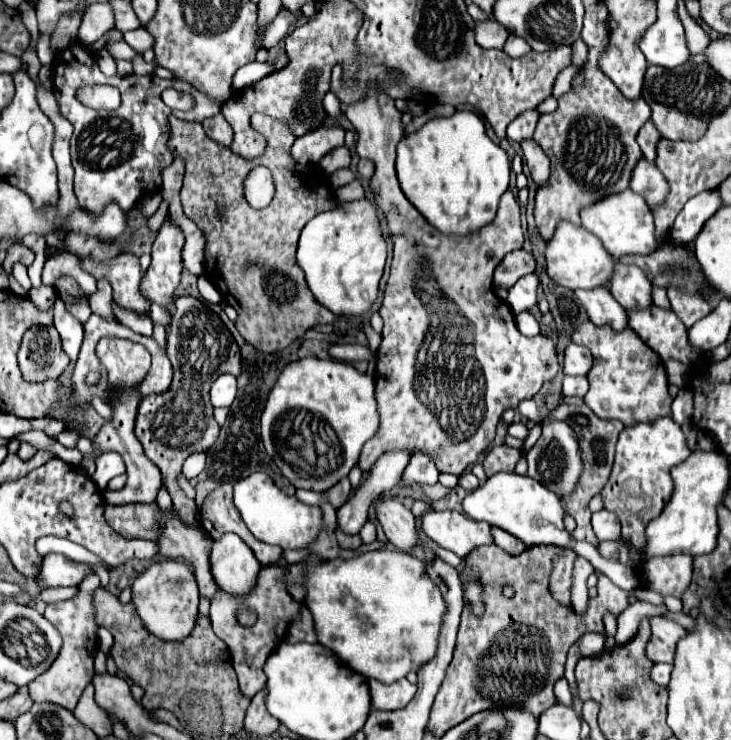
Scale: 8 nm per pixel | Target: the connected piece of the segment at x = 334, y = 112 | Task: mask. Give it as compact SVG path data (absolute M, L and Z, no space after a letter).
M326 93L324 99L322 99L322 105L324 105L324 111L330 115L330 117L338 117L342 113L342 107L340 107L340 101L334 93Z

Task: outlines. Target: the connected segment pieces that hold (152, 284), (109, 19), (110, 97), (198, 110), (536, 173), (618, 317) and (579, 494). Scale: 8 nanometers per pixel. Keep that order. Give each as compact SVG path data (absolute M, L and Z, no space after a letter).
M164 221L152 245L152 263L140 283L140 293L146 297L146 301L156 303L164 309L170 307L174 289L180 283L180 245L184 245L184 235L180 233L180 229L176 229L176 225Z
M92 3L86 9L86 15L78 29L78 39L82 43L94 43L110 29L114 29L112 5L110 3Z
M84 87L78 93L80 101L84 101L84 105L94 107L94 109L118 109L120 107L120 91L116 87Z
M196 93L196 105L182 113L182 119L190 119L190 121L204 121L206 117L212 117L216 111L220 111L220 105L216 105L216 101L208 101L208 97L204 97L202 93Z
M534 139L520 141L520 147L524 151L524 159L526 159L526 165L530 169L532 179L536 181L536 185L544 183L548 179L548 175L550 175L550 159L548 159L548 155L542 151L542 147Z
M594 287L594 289L576 289L574 291L576 301L586 309L590 321L594 325L610 325L616 331L622 331L628 323L626 309L610 297L610 291L606 287Z
M560 403L552 413L552 419L560 419L560 421L568 421L570 427L584 439L584 477L580 477L580 485L576 485L576 493L572 493L566 499L566 511L576 519L576 529L572 533L574 539L582 539L588 541L592 545L598 545L596 535L592 533L592 525L590 525L590 511L588 511L588 501L600 493L600 489L604 487L604 483L608 481L608 475L612 471L612 463L614 463L614 447L616 447L616 439L618 433L624 429L624 425L620 421L604 421L600 417L596 417L586 405L566 405Z

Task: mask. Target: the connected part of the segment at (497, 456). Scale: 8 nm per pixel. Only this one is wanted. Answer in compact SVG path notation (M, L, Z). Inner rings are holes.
M507 445L495 446L488 451L484 459L484 471L486 477L492 477L498 472L514 472L515 466L520 459L520 450Z

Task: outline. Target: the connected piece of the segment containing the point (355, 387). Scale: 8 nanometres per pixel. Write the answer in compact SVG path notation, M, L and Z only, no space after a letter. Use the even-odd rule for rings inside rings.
M306 357L306 359L292 361L284 367L284 371L276 379L276 385L272 387L272 391L268 395L268 403L262 413L262 443L266 447L266 453L272 457L272 461L280 467L282 475L294 487L326 491L350 473L350 469L358 461L362 445L378 429L378 411L376 411L374 389L376 389L376 383L372 377L358 373L350 363L342 363L342 361L334 361L334 359ZM302 413L322 415L330 423L330 427L334 429L334 433L338 435L338 441L342 445L342 451L340 451L340 457L336 459L336 463L334 465L320 463L314 469L314 473L306 473L306 461L300 459L298 447L290 441L296 433L294 421Z

